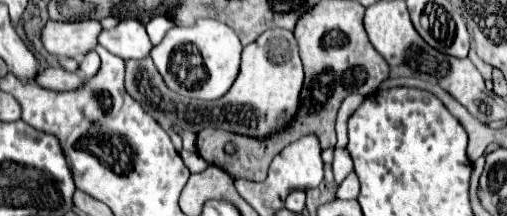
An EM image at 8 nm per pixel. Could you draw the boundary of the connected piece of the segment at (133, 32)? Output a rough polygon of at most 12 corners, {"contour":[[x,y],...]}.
{"contour":[[134,18],[104,30],[98,42],[124,60],[148,58],[154,48]]}

